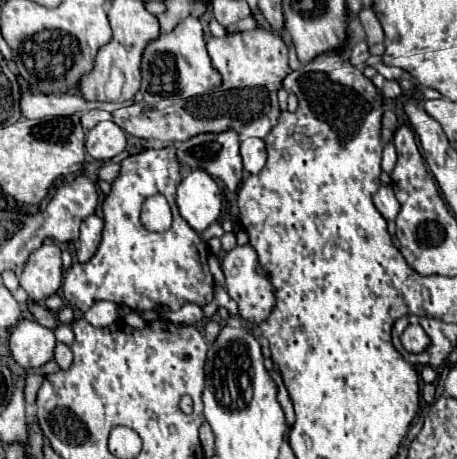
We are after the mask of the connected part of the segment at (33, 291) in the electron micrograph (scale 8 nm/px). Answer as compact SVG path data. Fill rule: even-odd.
M53 241L43 243L27 261L19 283L33 301L43 301L55 295L63 281L61 249Z

